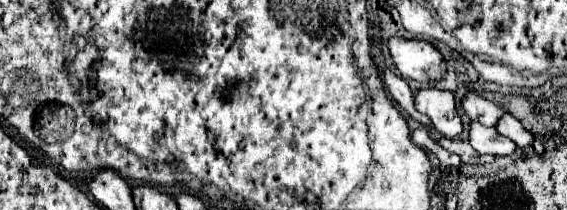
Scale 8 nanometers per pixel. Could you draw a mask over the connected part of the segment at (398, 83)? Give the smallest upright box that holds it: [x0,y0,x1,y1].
[382,69,430,127]

